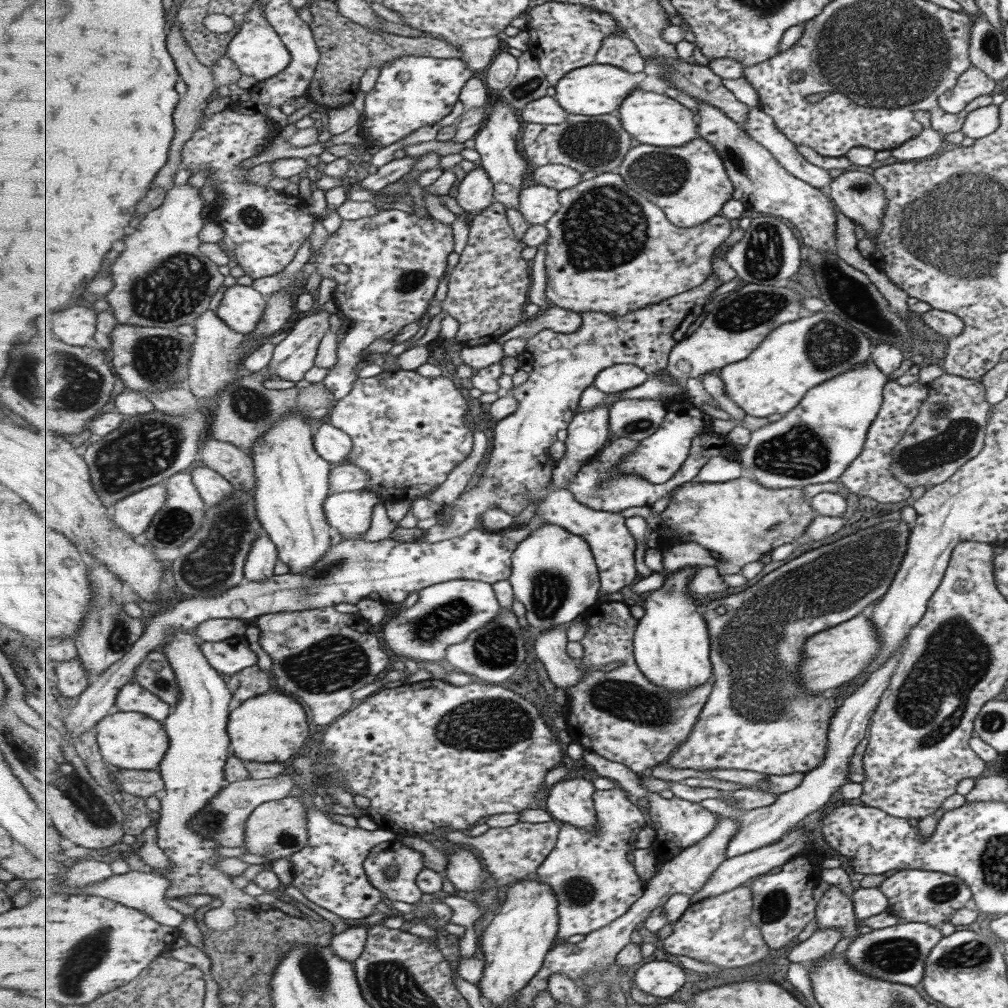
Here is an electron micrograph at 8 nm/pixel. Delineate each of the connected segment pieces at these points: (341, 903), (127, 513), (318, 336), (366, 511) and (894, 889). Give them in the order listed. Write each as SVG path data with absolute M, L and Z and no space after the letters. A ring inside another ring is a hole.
M311 808L307 812L310 824L309 844L301 852L291 855L292 885L304 896L342 918L361 920L375 914L377 906L383 902L383 893L370 882L370 876L363 868L367 857L375 845L397 838L397 834L387 829L376 831L361 827L344 827L343 824L331 821L323 810Z
M159 483L127 498L119 500L113 506L112 516L117 525L139 536L154 522L154 516L165 506L169 498L169 491L165 483Z
M325 306L318 309L320 309L318 313L306 314L299 319L287 336L277 345L274 350L274 357L265 373L270 373L273 377L278 376L283 381L291 380L298 384L304 383L307 372L315 366L319 344L321 344L327 330L331 328L331 324L329 324L331 312Z
M367 489L333 493L325 504L327 521L343 537L356 538L371 528L371 518L379 502L381 497Z
M903 869L895 872L890 878L885 878L879 886L888 902L887 910L896 915L899 922L920 922L939 927L948 920L958 908L963 908L971 898L971 892L959 878L944 875L942 872L927 871L926 869Z

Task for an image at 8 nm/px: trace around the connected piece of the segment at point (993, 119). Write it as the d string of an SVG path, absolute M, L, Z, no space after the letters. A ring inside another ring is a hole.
M989 103L965 115L960 132L964 137L979 139L992 134L999 127L999 107Z

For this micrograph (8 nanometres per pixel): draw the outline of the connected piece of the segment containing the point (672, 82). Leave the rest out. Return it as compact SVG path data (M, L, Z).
M655 56L655 58L644 57L643 59L646 60L644 71L648 75L665 80L669 86L691 95L695 100L705 101L705 103L721 109L733 120L738 121L741 126L745 125L747 120L749 120L751 107L741 102L729 88L725 88L723 86L723 78L717 76L707 65L691 64L690 61L683 58L679 58L679 60L665 60L665 58Z

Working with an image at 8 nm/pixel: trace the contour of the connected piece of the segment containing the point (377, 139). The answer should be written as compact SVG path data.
M402 56L387 63L382 69L375 88L367 93L363 132L374 145L386 147L399 142L423 126L437 125L445 116L449 116L460 101L460 94L469 79L475 76L473 69L463 59L442 59L423 56Z

